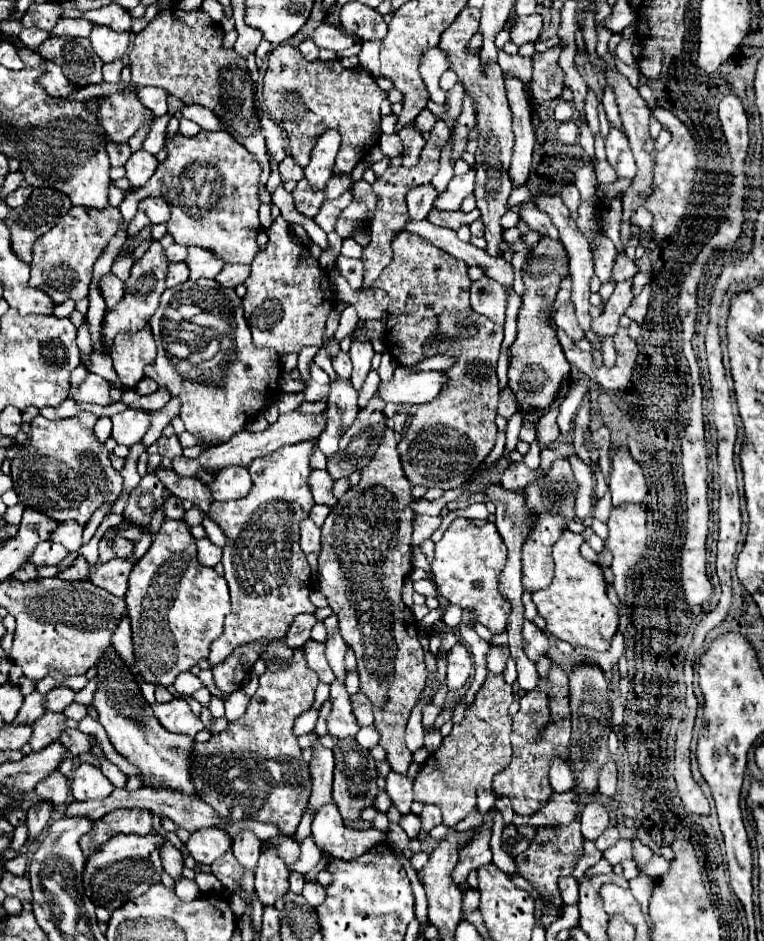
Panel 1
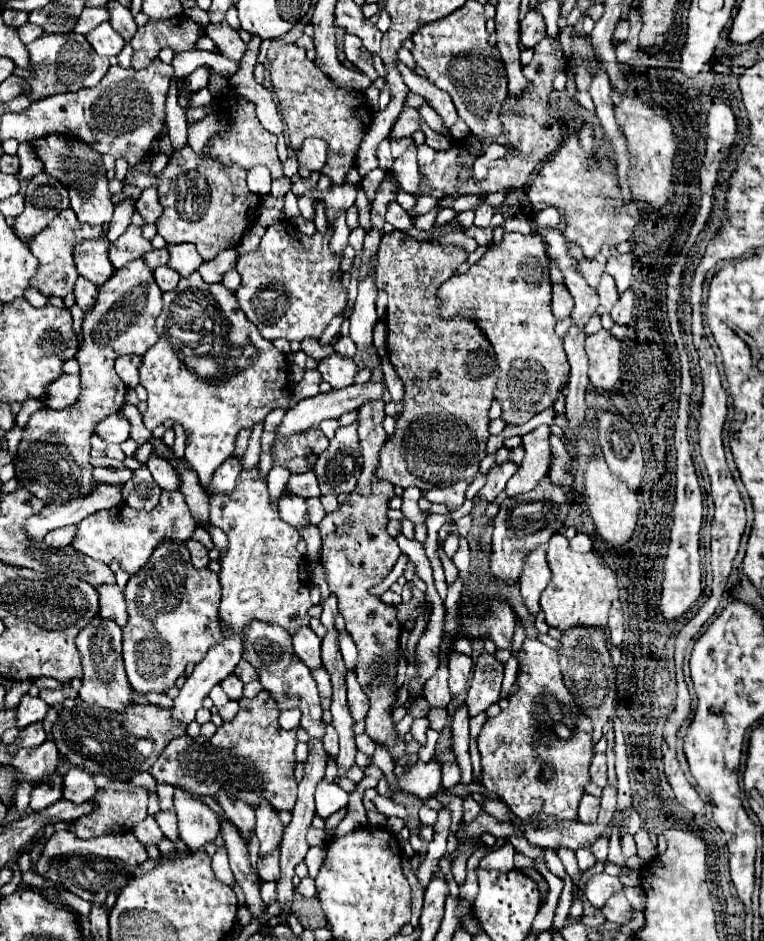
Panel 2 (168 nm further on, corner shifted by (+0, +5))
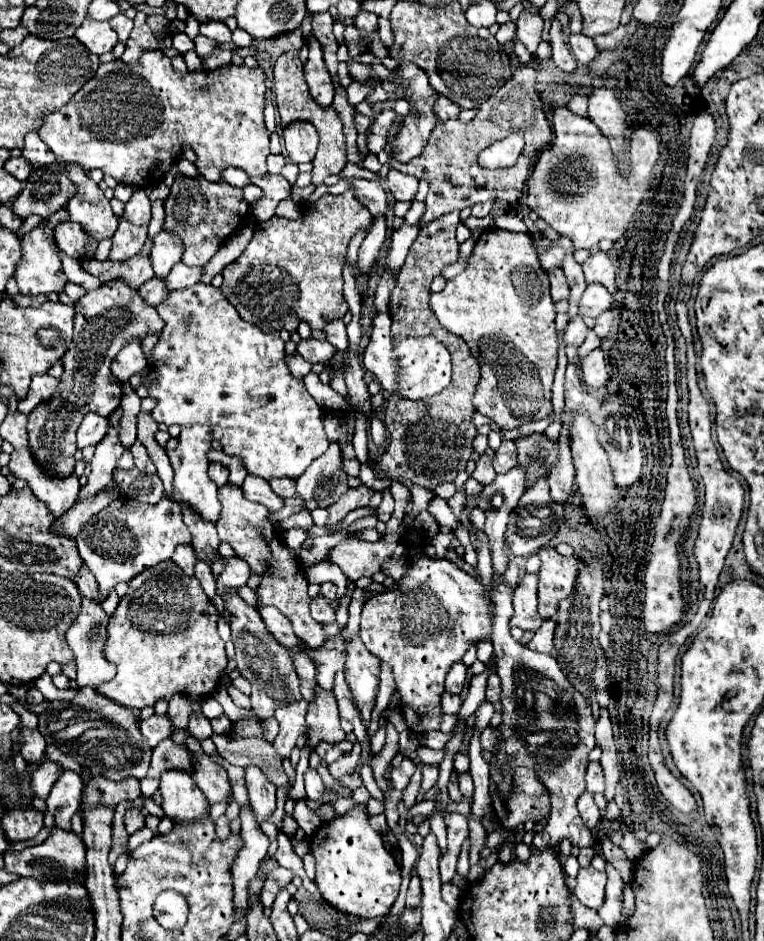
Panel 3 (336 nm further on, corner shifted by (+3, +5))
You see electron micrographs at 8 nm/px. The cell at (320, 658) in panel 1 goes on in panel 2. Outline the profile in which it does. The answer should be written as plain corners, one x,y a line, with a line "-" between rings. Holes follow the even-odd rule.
298,627
294,633
294,651
296,655
310,667
310,669
320,669
322,659
320,659
320,639
310,627

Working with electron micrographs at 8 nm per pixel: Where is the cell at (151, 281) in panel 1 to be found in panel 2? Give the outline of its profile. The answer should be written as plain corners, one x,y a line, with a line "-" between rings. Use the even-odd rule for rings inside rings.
142,259
116,269
110,281
98,287
96,303
86,311
82,321
82,339
76,353
82,391
74,405
60,411
40,409
30,417
14,461
16,479
22,487
30,489
40,499
56,503
84,497
94,489
96,481
92,479
90,465
92,427
102,421
102,417
118,413
128,391
114,371
114,361
122,353
146,353
158,341
154,323
160,313
162,291

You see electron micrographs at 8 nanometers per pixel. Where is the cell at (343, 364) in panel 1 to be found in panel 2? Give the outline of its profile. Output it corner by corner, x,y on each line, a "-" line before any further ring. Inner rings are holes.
340,335
338,341
334,343
334,351
336,351
336,353
342,353
342,355
346,355
346,357
354,357
356,345
354,345
354,341
352,341
348,335

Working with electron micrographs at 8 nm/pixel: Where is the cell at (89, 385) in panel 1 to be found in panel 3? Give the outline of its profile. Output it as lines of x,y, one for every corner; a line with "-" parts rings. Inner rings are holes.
35,375
29,387
29,393
23,401
19,401
19,411
29,415
39,403
51,399
51,393
55,393
55,389
59,387
59,379
51,377
51,375

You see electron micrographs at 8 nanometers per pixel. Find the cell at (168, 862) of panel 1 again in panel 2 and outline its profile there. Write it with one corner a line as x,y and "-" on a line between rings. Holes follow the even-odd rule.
148,815
142,823
134,825
130,831
138,837
138,841
140,841
142,845
146,845
146,843
154,843
154,845
156,845
156,843
164,837
164,833
160,831
160,827
158,827
156,819
154,819
154,817
150,817
150,815

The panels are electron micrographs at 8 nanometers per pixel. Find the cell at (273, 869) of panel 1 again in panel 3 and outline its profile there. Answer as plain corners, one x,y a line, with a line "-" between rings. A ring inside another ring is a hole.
247,767
247,791
251,799
251,809
255,813
257,825
267,821
269,815
275,811
275,785
267,781
267,777
261,773
259,767

